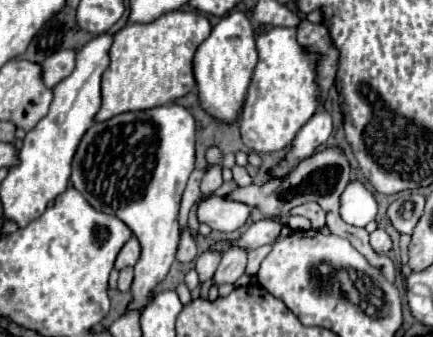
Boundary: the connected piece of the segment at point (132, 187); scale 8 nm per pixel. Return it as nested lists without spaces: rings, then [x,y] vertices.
[[[173,102],[151,110],[125,112],[107,122],[95,122],[77,148],[71,172],[73,186],[93,208],[117,216],[141,244],[129,310],[149,304],[155,284],[167,276],[175,260],[179,202],[193,164],[195,122],[185,108]]]

